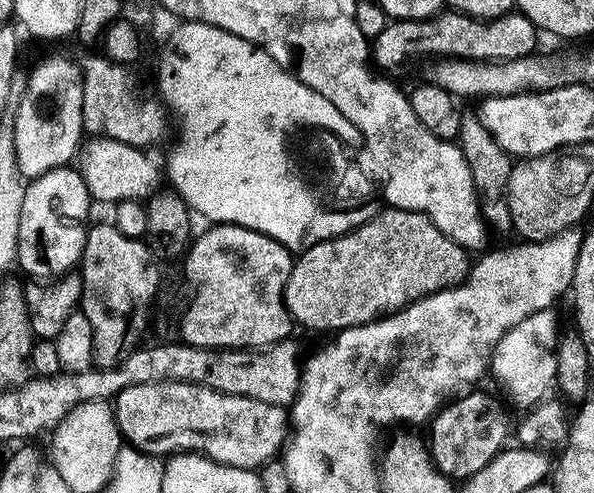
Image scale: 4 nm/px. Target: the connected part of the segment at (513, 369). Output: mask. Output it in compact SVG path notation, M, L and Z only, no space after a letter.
M554 309L540 311L539 314L521 322L515 330L507 333L500 342L491 361L491 372L509 392L514 404L524 410L531 410L542 403L549 388L556 383L558 374L558 350L563 333L559 328L559 318Z

